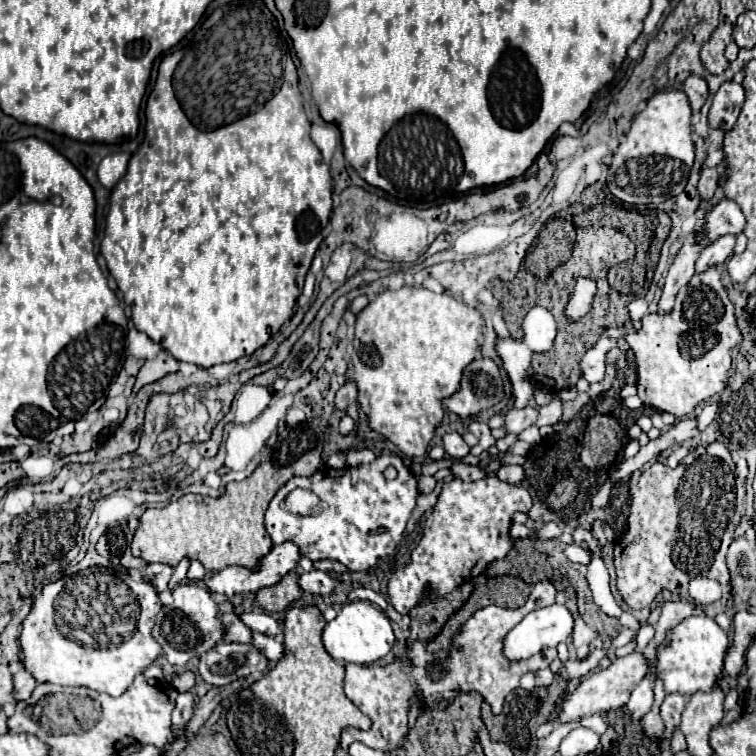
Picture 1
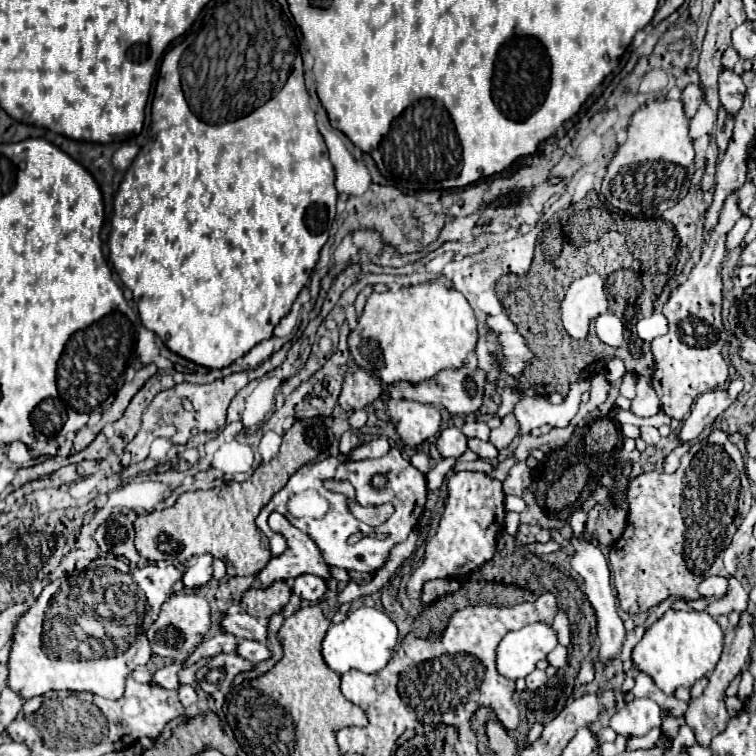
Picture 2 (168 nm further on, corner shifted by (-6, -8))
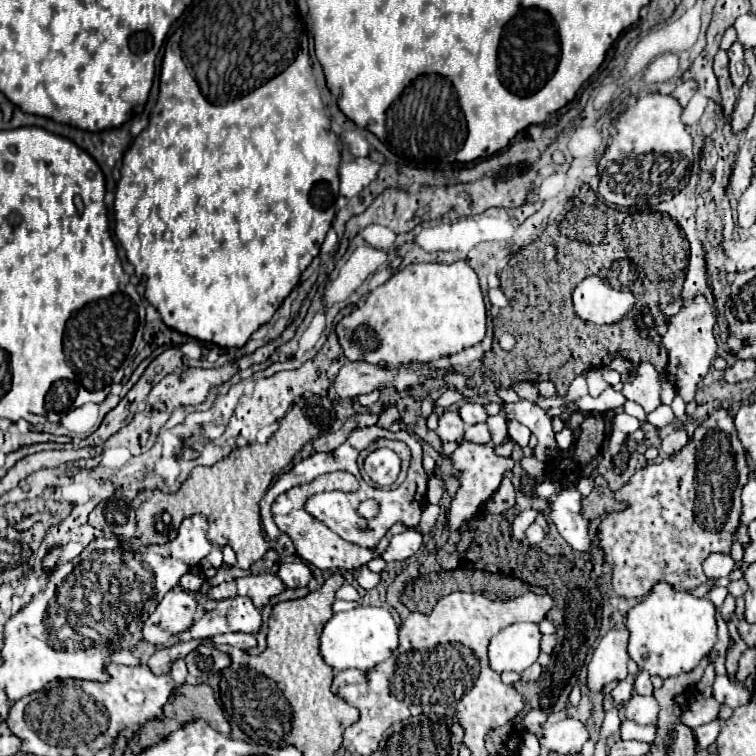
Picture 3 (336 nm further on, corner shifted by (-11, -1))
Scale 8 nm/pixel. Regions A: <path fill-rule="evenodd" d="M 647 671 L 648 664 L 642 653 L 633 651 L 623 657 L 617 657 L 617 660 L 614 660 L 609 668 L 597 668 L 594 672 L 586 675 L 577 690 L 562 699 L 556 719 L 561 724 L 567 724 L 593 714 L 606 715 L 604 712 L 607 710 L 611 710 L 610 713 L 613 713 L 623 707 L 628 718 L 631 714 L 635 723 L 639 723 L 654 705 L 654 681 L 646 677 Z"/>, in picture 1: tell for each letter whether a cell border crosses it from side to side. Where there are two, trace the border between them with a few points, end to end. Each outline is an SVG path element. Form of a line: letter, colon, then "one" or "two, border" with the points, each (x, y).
A: two, border (645, 677), (632, 689), (625, 707)

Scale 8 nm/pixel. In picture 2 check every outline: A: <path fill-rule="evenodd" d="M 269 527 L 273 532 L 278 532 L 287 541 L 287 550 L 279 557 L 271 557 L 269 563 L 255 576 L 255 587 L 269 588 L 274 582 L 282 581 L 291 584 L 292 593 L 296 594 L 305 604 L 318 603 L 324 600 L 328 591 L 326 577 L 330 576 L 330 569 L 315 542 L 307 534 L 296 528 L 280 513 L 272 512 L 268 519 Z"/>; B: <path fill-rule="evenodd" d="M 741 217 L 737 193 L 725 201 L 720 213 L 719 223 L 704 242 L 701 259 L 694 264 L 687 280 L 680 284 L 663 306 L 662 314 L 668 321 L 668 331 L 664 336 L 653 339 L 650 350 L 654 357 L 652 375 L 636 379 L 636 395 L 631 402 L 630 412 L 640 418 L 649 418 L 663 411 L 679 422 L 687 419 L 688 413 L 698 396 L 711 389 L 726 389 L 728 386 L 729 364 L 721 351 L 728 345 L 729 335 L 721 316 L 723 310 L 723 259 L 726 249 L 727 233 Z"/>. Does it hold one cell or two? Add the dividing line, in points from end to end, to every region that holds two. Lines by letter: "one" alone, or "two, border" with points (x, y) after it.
A: two, border (325, 579), (311, 573), (303, 573), (298, 575), (291, 583)
B: two, border (650, 377), (650, 385), (660, 402), (661, 410)

